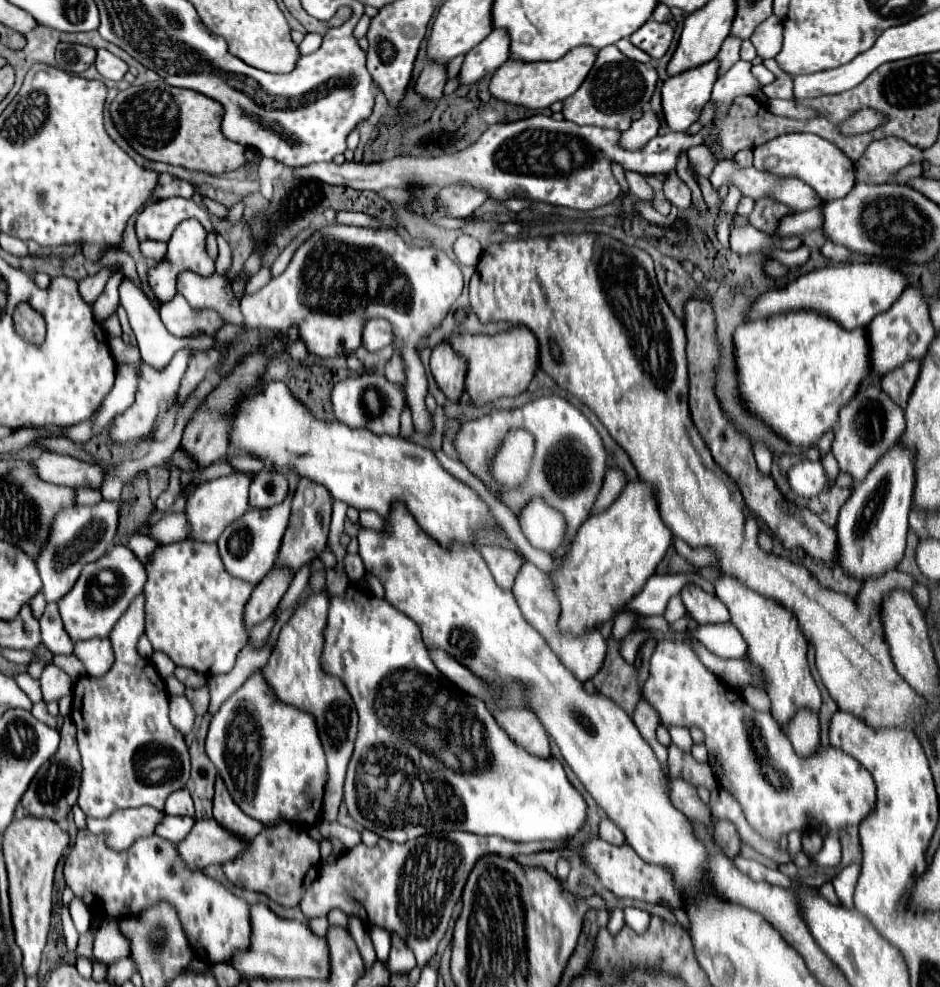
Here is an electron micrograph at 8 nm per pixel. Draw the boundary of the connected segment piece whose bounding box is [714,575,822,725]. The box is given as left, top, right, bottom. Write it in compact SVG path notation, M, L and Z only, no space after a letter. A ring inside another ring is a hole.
M720 575L714 581L716 597L724 601L724 605L730 611L730 619L736 625L736 629L742 633L744 641L748 643L748 655L754 665L758 665L764 673L768 697L772 701L772 717L784 725L788 723L794 713L802 707L808 707L812 711L820 711L822 697L820 689L810 673L808 665L808 641L802 635L796 615L782 607L780 603L748 589L738 579L732 579L730 575Z

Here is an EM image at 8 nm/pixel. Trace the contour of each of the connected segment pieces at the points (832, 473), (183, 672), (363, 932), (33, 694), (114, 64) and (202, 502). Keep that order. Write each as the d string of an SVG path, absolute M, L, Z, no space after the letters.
M826 453L826 457L822 459L822 465L824 465L824 471L828 475L828 481L826 481L826 489L834 487L834 481L836 481L836 475L838 475L838 467L836 467L836 459L832 459L832 455Z
M176 667L176 671L174 671L174 675L176 675L176 679L180 681L180 683L184 683L186 687L202 687L204 683L206 683L206 677L202 675L202 673L198 673L198 671L194 671L194 669L186 669L186 667Z
M350 919L350 935L352 935L352 939L356 941L356 945L360 949L360 955L364 959L364 969L370 971L370 967L376 961L376 953L374 953L372 941L368 937L368 929L362 929L362 923L356 923L354 919Z
M20 673L14 677L14 681L18 683L18 687L30 697L32 703L38 703L42 701L42 693L40 693L40 681L32 679L28 673Z
M98 49L98 57L96 57L96 71L110 81L120 81L124 77L124 73L128 71L128 65L118 59L116 55L112 55L106 49Z
M232 473L228 477L218 477L208 483L198 485L190 495L186 503L186 519L192 527L192 539L196 541L216 541L224 527L244 515L248 509L248 487L252 483L252 477L248 473Z

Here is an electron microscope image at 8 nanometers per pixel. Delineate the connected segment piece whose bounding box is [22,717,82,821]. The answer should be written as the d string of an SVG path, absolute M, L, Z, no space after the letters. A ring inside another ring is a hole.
M64 717L60 737L62 737L62 745L60 745L58 753L42 765L40 773L32 779L28 791L22 797L22 805L28 809L30 815L48 817L52 821L64 819L70 813L70 809L76 805L78 789L80 789L80 773L82 773L80 753L76 749L76 725L72 723L70 717Z

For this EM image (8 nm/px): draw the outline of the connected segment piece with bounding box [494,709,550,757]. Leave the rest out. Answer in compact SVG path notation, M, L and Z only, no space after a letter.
M502 709L494 713L494 719L510 735L512 741L522 745L526 751L538 757L550 757L550 743L544 727L536 723L536 717L530 711Z

